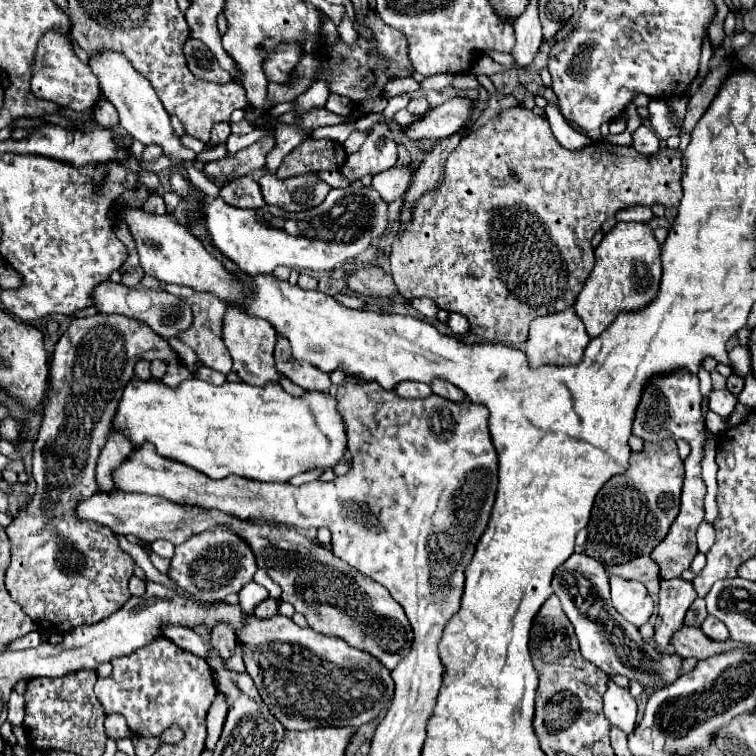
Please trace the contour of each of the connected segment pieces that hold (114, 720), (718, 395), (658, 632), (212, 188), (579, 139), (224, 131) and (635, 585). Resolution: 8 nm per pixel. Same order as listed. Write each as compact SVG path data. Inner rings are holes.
M107 716L105 730L107 730L107 736L111 736L113 740L131 734L129 728L127 728L127 724L125 724L125 720L123 720L123 716Z
M713 390L709 396L709 410L719 414L723 420L729 418L737 404L737 398L729 390Z
M683 578L661 580L659 616L653 634L655 648L659 648L659 652L665 652L665 648L671 644L671 636L679 632L679 626L683 626L685 612L695 598L697 594L691 582L685 582Z
M193 161L186 163L186 169L190 180L204 193L213 197L219 196L219 187L208 180L205 175L201 175L200 171L196 170L194 168Z
M549 104L547 110L545 110L545 116L547 116L549 124L551 124L553 136L557 138L557 142L559 142L563 148L575 152L575 150L581 150L581 148L585 148L585 146L591 144L591 138L589 138L589 136L583 136L583 134L577 132L577 130L573 130L573 128L565 122L565 118L561 116L561 112L559 112L555 106Z
M225 122L215 124L213 130L211 130L211 138L209 138L209 142L207 142L207 148L215 148L215 146L219 146L219 144L225 144L229 134L231 134L229 124L225 124Z
M609 576L613 608L637 628L643 626L653 614L653 598L641 582Z

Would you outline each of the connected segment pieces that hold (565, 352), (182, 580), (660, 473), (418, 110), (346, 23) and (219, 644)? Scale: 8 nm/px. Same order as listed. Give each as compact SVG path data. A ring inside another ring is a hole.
M567 308L563 312L551 314L551 316L539 316L531 322L525 354L527 354L533 368L537 368L541 364L557 364L557 366L577 364L583 358L583 352L585 352L589 340L591 338L583 326L583 322L575 314L575 310Z
M215 526L199 536L191 536L183 544L175 546L175 556L169 566L169 578L185 590L189 596L203 600L203 602L221 602L229 594L239 592L247 582L253 580L257 572L255 556L251 548L233 532Z
M675 440L645 444L643 452L631 454L631 466L625 474L613 476L597 494L585 554L603 566L629 562L637 556L649 556L651 550L667 536L669 526L679 514L679 496L683 486L683 462L677 454Z
M415 96L415 98L409 102L409 106L407 106L409 114L415 114L415 116L421 116L427 108L429 108L429 104L427 104L427 100L425 100L423 96Z
M343 14L341 24L337 26L337 32L339 32L341 40L345 40L345 42L355 42L357 40L357 32L355 32L353 22L351 22L351 18L347 14Z
M223 624L223 626L215 628L211 644L217 648L217 652L223 656L223 660L229 660L235 650L235 634L231 632L231 628L227 628L227 624Z

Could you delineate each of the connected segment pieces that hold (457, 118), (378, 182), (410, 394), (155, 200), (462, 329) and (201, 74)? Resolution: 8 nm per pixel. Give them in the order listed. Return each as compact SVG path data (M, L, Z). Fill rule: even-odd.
M451 98L437 108L431 108L417 122L403 128L403 134L409 140L441 140L449 138L463 124L469 122L471 116L471 100L469 98Z
M393 166L391 170L375 174L371 186L379 192L379 196L383 200L387 200L387 204L391 204L393 200L401 198L409 190L411 176L413 176L413 170L409 166L405 166L405 168L395 168Z
M403 382L395 388L395 394L401 398L425 398L431 396L431 388L423 382Z
M151 194L141 208L143 208L147 214L159 214L159 216L167 212L165 202L163 202L163 196L157 196L157 194Z
M449 312L447 326L449 326L455 334L467 334L467 332L469 332L469 322L467 322L467 318L461 316L461 314L457 314L457 312Z
M189 38L183 46L189 70L199 78L199 80L209 80L209 82L217 82L217 84L227 84L231 82L231 76L219 66L219 62L215 60L215 56L211 54L211 50L195 40Z

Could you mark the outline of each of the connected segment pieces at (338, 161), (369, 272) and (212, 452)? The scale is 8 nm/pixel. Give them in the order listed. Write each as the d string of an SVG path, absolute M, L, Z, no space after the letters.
M305 140L279 166L277 176L289 178L297 174L315 174L321 170L339 170L345 160L345 148L333 140Z
M367 266L367 268L351 274L349 276L349 288L353 288L359 294L367 294L367 296L389 296L393 302L405 302L399 296L393 278L389 274L383 274L381 268Z
M133 376L119 400L119 408L117 408L117 414L115 414L115 420L113 420L113 426L111 426L111 432L119 432L123 434L125 438L129 438L131 446L133 446L133 452L139 450L145 442L151 442L157 450L159 456L163 458L169 458L169 460L179 460L181 464L187 464L199 472L203 472L205 476L209 478L225 478L225 476L243 476L243 478L249 478L249 480L261 480L261 482L287 482L289 478L301 474L301 472L309 472L309 470L315 470L315 468L323 468L323 466L335 466L345 450L347 450L347 438L345 438L345 426L343 426L343 420L335 408L335 398L323 394L323 392L307 392L303 398L295 398L291 394L287 394L279 384L267 384L263 388L257 388L257 386L251 386L251 384L245 384L245 382L225 382L221 386L213 386L209 382L203 382L203 380L197 380L197 378L189 378L185 382L181 382L179 386L171 388L167 384L163 384L161 380L141 380L137 376Z

